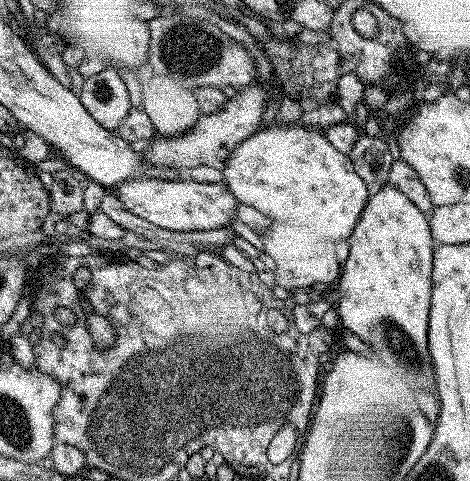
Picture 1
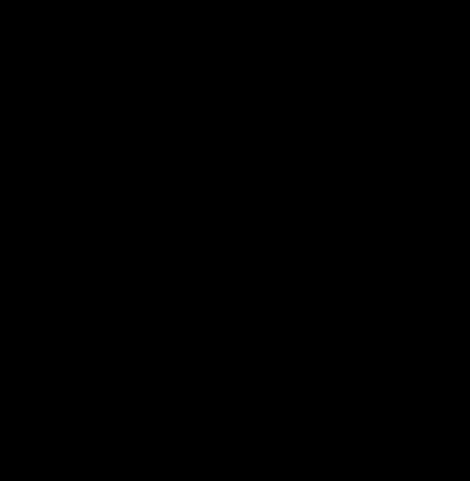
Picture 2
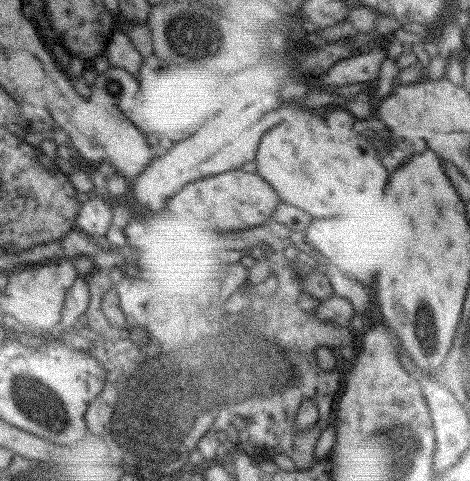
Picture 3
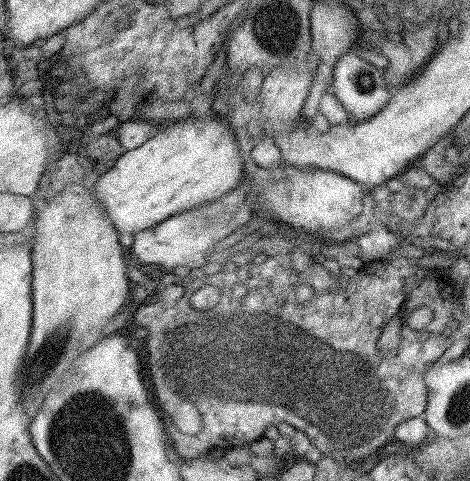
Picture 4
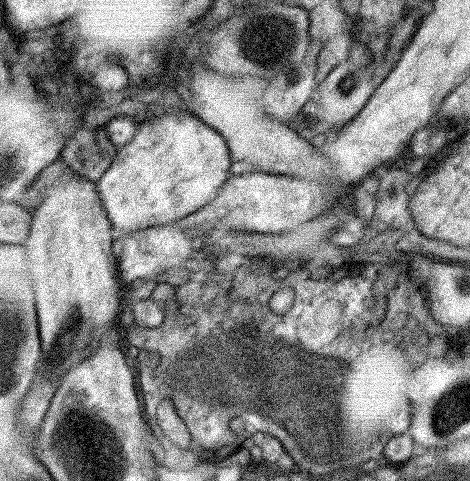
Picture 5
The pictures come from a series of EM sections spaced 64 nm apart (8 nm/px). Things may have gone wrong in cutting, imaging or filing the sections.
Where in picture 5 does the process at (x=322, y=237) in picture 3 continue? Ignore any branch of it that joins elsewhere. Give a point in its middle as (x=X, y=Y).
(x=156, y=252)

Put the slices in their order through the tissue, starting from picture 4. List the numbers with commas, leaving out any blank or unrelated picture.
4, 1, 5, 3

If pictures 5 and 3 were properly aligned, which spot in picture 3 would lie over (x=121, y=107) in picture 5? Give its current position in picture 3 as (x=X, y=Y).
(x=337, y=102)

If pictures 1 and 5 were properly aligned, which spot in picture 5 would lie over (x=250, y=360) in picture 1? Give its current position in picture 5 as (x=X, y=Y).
(x=216, y=355)

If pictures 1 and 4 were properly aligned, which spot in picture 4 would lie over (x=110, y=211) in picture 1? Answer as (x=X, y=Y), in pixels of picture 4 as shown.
(x=366, y=218)

